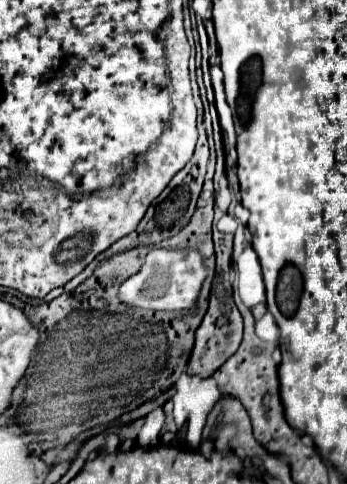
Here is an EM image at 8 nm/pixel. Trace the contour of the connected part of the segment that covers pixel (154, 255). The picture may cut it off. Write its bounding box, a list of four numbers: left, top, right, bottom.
[119,249,207,311]

